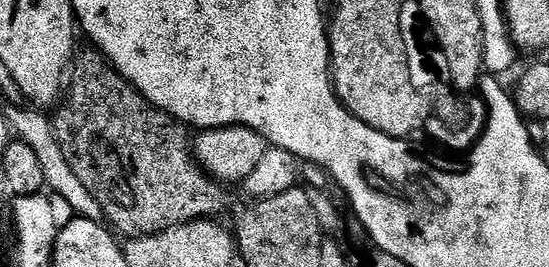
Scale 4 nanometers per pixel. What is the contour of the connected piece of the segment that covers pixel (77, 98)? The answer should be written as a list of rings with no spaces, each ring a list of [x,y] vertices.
[[[96,49],[88,50],[89,51],[83,52],[82,55],[80,52],[80,54],[72,60],[71,74],[67,79],[67,90],[64,92],[59,106],[52,112],[54,115],[51,115],[51,122],[55,137],[59,141],[59,149],[63,149],[63,157],[67,157],[67,165],[71,165],[75,177],[79,177],[79,181],[83,181],[83,185],[87,185],[87,193],[91,193],[91,197],[95,197],[95,201],[101,207],[102,216],[104,216],[106,220],[109,218],[109,220],[107,220],[108,226],[112,228],[118,236],[128,237],[129,239],[142,239],[144,235],[158,235],[161,231],[166,231],[172,227],[178,227],[184,223],[192,223],[194,219],[217,217],[217,214],[225,207],[226,188],[218,183],[217,180],[209,178],[209,176],[202,171],[201,165],[197,162],[193,153],[191,135],[189,139],[189,134],[191,134],[190,128],[186,126],[186,124],[181,123],[173,115],[169,115],[157,107],[151,106],[150,103],[109,64],[108,59],[106,59],[100,51]]]

